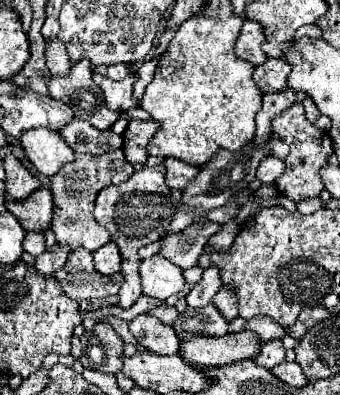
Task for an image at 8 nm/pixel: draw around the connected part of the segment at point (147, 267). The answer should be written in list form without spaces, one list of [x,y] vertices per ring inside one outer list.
[[[154,255],[140,263],[140,279],[144,295],[156,299],[168,299],[186,287],[184,271],[160,255]]]

